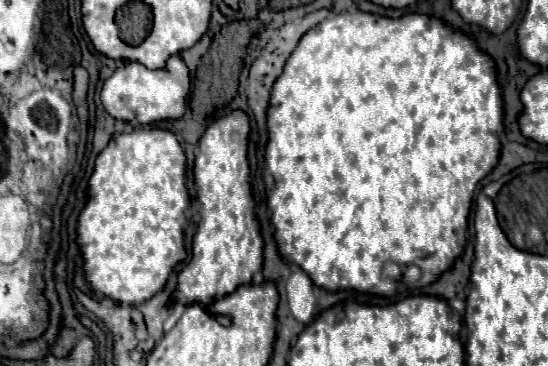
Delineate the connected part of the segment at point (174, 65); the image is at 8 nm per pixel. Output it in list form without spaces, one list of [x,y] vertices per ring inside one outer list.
[[[172,55],[166,63],[164,69],[146,69],[144,65],[140,65],[138,61],[128,61],[124,67],[116,69],[112,73],[112,77],[104,83],[102,87],[102,93],[100,93],[100,99],[106,107],[106,111],[116,117],[116,119],[122,119],[122,121],[130,121],[134,123],[134,119],[140,123],[140,125],[146,125],[146,123],[154,123],[154,121],[164,121],[164,119],[180,119],[186,111],[186,99],[188,99],[188,93],[190,93],[190,73],[188,73],[188,67],[184,65],[182,57],[180,55]]]

